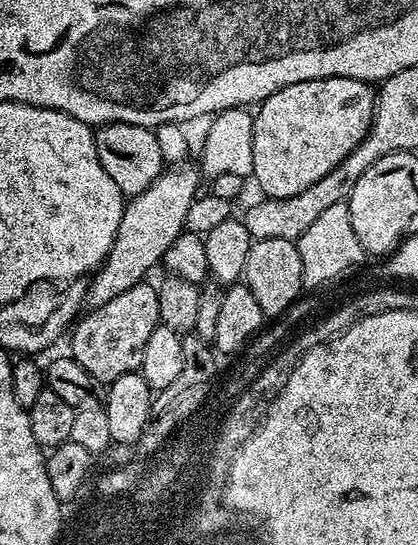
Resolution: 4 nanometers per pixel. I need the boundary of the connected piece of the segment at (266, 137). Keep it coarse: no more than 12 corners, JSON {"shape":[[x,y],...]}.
{"shape":[[373,84],[278,89],[254,111],[269,199],[322,181],[368,136]]}

